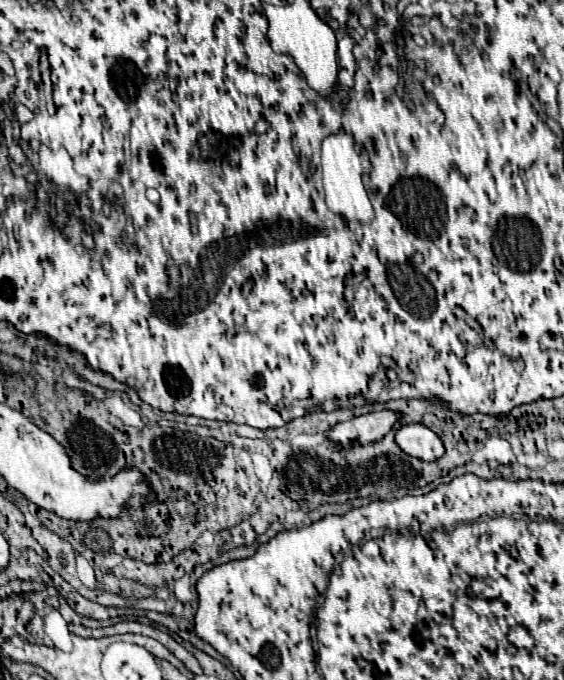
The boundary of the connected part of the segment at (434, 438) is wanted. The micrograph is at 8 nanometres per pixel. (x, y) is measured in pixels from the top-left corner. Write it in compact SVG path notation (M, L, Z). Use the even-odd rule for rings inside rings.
M422 424L402 426L396 432L396 442L406 454L424 462L434 462L446 452L442 446L442 438Z

